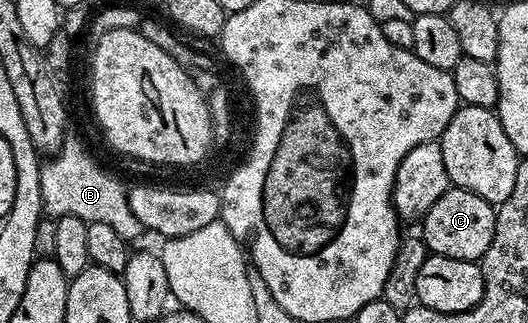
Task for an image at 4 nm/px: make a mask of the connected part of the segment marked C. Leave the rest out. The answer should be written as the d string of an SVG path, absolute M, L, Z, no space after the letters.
M450 186L441 195L439 202L435 202L431 210L427 210L419 232L425 241L426 249L432 255L477 262L487 254L491 238L495 238L496 221L497 208L494 205L479 198L479 194L471 194L471 190Z

